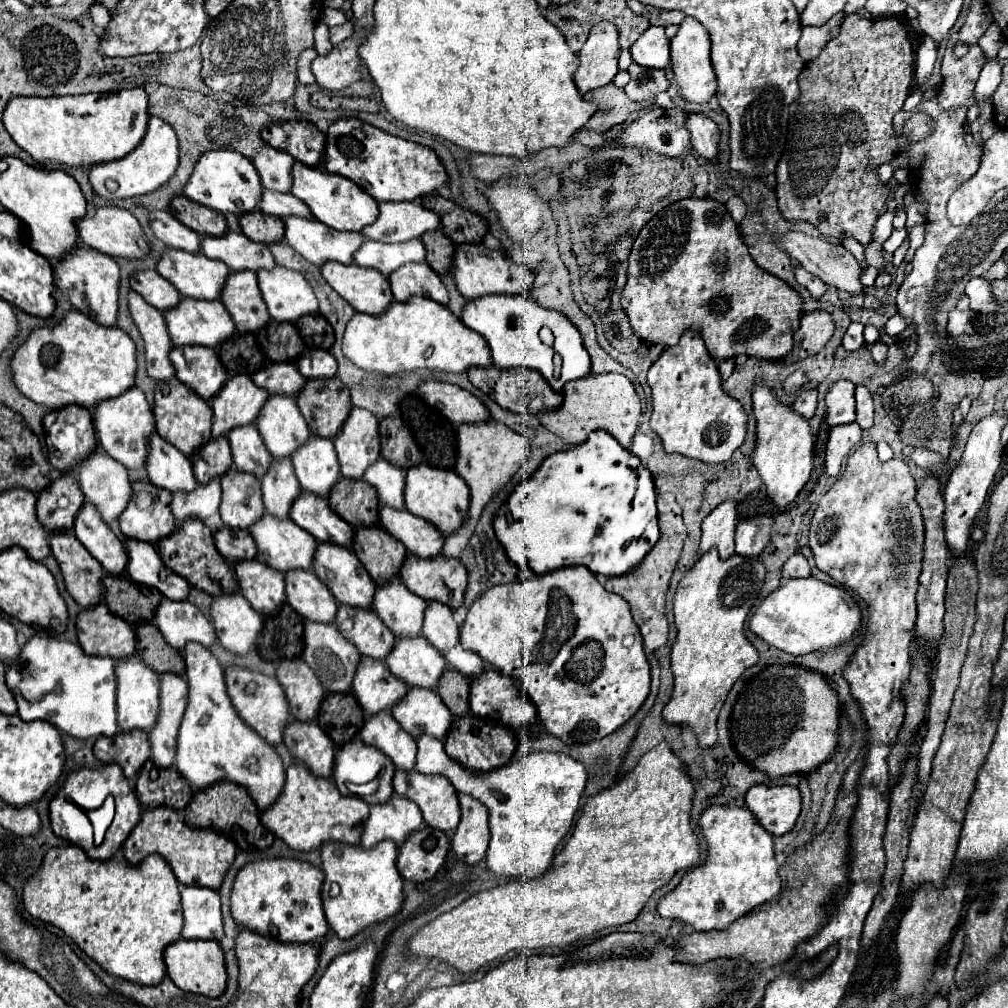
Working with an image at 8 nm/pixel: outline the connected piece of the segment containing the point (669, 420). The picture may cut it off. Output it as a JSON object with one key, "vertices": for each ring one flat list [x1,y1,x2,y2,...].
{"vertices":[[687,331,675,347,669,347,651,365,647,383,651,387,653,411,649,427,661,437,667,453,679,453,705,463,725,463,745,439,747,415,739,401,725,395,717,363,695,331]]}

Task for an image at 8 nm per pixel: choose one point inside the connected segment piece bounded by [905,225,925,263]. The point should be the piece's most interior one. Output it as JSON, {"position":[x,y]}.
{"position":[917,234]}

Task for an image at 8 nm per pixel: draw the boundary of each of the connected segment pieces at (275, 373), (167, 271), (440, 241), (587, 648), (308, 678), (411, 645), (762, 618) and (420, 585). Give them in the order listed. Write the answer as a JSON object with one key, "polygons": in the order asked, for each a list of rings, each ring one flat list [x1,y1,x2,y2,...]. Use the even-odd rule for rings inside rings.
{"polygons":[[[291,361,267,363,253,375,253,381,259,387,267,389,269,393,283,393,283,395,297,395,297,391,301,391,305,385,305,377]],[[169,247,161,253,157,271,171,281,183,297,213,301,221,295,229,267,203,253,187,253]],[[441,229,427,231,421,235,421,241,425,243,427,249,427,263,431,265,433,271,439,275,451,269,451,255,455,253,455,245,451,239]],[[567,567,567,569,559,569,559,571,547,573,543,577,531,579,531,581,517,581,517,583,489,587,469,607,469,613,467,613,467,617,465,617,459,633,461,633,461,643,467,649,475,651,485,663,497,667,499,671,503,671,509,677,517,679,525,687,529,699,533,701,533,705,537,709,537,717,541,719,543,727,551,735,559,737,565,743,589,743,593,739,601,739,601,737,613,733,615,729,619,729,625,721,629,721,635,715,635,711,643,705,645,697,649,695,649,683,651,683,651,677,649,677,649,661,647,661,647,657,643,653,643,641,641,641,639,629,635,627,635,621,631,617,631,611,629,611,627,603,619,595,605,591,605,587,597,581,597,577,591,571,587,571,587,567],[625,635,635,635,635,643,631,647,623,647,621,645,621,641,623,641]],[[301,657,283,659,277,667,277,679,289,699,291,715,301,721,315,719,325,689,321,687,313,669]],[[397,637,385,659,389,671,403,679,409,687,435,689,439,675,447,667,443,655,423,637]],[[815,577,789,579,779,589,771,591,749,621,749,629,765,643,791,653,805,655,847,641,861,627,861,611,849,593,823,583]],[[407,553,401,571,401,581,425,601,439,599,457,609,463,603,463,591,467,585,467,571,459,559,445,557,443,553,433,559,419,559]]]}

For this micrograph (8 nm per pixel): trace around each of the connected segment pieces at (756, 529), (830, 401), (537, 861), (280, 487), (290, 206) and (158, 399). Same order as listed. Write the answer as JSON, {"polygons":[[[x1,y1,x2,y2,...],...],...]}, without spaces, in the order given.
{"polygons":[[[759,515,743,519,737,523,735,531,735,553,741,557,757,557,767,545,773,531,773,519,769,515]],[[835,381,825,395,825,421,833,425,855,421,855,385,851,381]],[[431,735,417,739,415,769,419,773,445,775,457,791,475,797,489,809,491,841,485,861,493,873,503,877,539,877,551,867,555,847,573,823,587,781,583,763,565,753,549,751,529,753,495,771,469,771,443,751,443,741]],[[273,459,261,481,265,509,275,517,287,517,291,503,301,493,291,459]],[[263,189,259,209,267,215,277,215,281,219,285,219,287,215,311,217,309,207,301,199,297,199,291,193,279,193,279,191,271,191,271,189]],[[177,377,169,381,159,381,155,387,155,403,153,403,153,419,155,419,155,431,175,445,179,451,191,455,197,447,207,443,207,437,211,437,211,407,209,401,201,399,193,389,185,387]]]}

